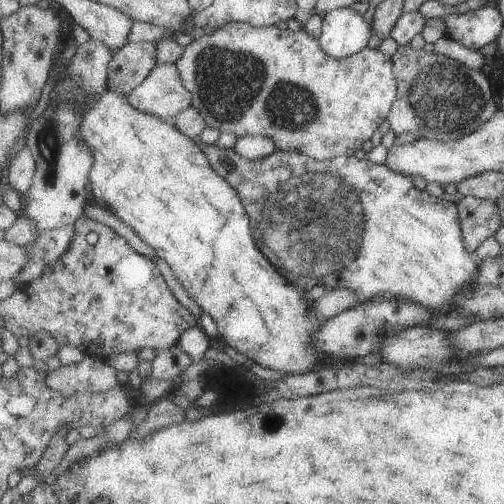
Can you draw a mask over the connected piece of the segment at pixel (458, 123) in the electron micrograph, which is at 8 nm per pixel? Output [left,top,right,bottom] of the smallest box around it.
[388,45,498,142]

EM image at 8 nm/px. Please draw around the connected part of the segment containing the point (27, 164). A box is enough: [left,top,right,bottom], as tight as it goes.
[5,145,36,198]

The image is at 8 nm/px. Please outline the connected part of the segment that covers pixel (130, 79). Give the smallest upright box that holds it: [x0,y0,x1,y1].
[108,42,157,95]

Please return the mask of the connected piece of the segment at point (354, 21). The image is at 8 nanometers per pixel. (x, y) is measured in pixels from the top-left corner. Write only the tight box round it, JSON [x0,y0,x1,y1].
[321,7,374,59]

